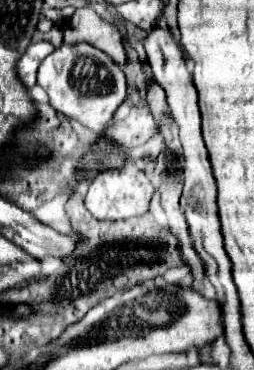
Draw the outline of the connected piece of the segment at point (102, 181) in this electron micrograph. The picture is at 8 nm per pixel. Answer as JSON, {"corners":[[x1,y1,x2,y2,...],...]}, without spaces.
{"corners":[[126,163,124,169,104,171,90,183,90,189,86,195,86,207,100,221,130,219,130,217,140,217,148,213,152,195,154,195,154,187,148,181,148,177,134,163]]}

